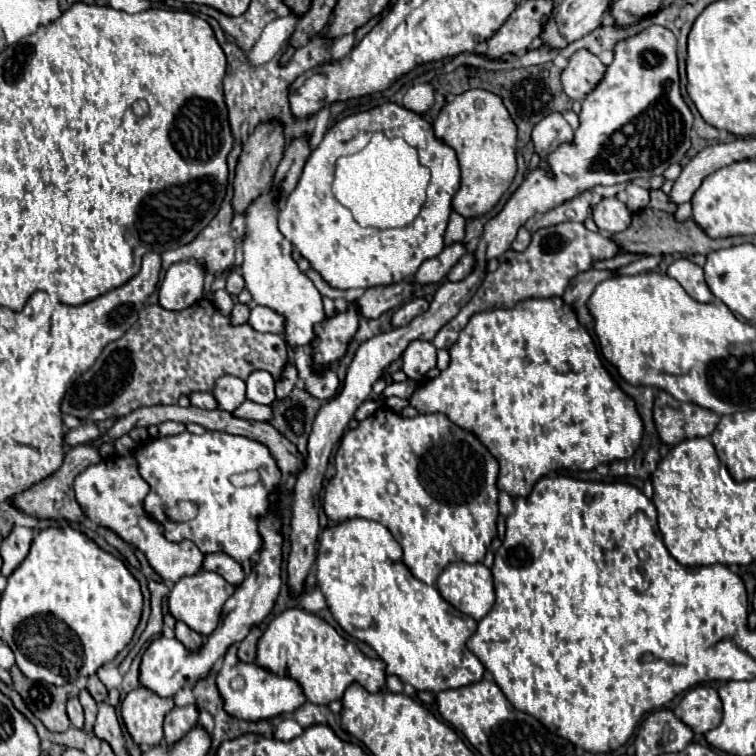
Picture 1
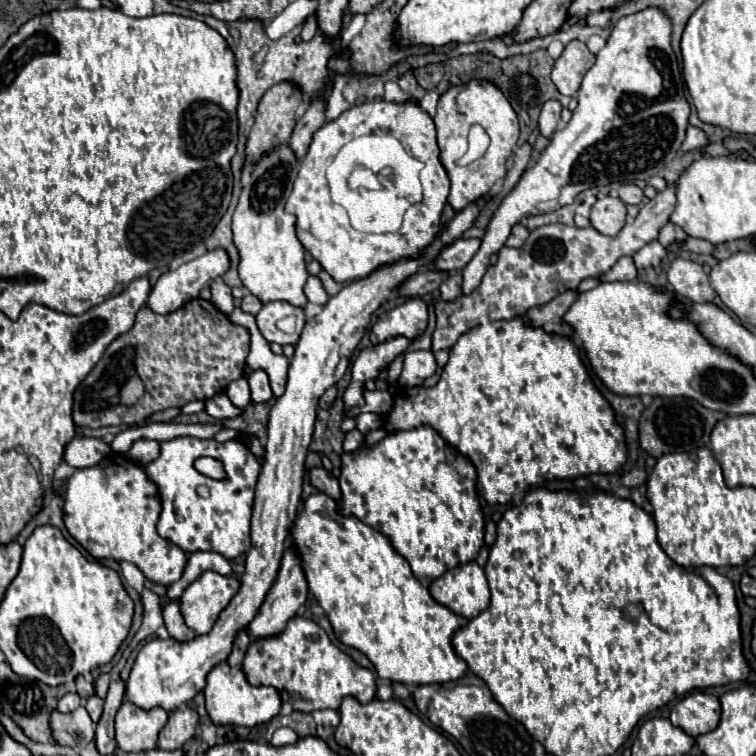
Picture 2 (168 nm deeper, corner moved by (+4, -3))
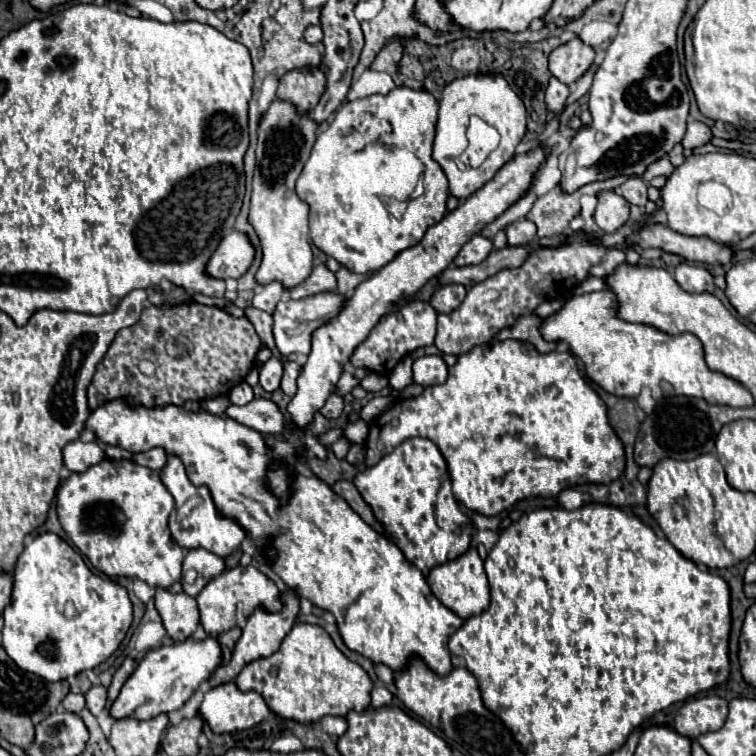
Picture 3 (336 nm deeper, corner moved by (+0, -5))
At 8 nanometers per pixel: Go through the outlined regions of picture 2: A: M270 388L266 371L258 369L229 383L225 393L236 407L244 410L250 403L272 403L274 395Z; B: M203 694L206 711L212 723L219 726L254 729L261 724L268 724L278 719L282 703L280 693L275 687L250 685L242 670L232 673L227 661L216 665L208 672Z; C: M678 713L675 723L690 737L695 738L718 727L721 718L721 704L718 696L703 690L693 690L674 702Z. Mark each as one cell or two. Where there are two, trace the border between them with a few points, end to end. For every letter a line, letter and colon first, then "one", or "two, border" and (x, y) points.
A: two, border (246, 375), (250, 397), (253, 402)
B: one
C: one

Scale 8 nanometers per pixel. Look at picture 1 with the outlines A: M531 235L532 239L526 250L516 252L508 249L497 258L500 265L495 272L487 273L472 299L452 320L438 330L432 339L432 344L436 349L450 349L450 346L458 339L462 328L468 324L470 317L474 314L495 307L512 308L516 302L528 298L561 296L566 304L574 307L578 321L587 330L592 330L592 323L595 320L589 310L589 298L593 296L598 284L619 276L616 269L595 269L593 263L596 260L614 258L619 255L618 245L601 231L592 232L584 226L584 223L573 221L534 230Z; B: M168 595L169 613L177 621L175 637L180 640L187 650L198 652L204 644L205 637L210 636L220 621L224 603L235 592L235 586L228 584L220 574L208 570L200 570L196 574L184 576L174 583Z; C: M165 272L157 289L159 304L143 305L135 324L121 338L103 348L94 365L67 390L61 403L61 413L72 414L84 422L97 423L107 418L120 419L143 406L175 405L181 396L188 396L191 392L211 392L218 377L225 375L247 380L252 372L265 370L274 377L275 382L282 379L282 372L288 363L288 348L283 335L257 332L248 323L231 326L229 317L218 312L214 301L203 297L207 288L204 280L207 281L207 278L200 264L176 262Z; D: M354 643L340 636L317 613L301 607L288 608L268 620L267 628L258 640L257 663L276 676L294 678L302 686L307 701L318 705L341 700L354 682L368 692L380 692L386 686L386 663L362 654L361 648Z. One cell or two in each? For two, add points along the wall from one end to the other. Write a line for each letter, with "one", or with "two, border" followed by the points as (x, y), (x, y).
A: two, border (592, 267), (580, 271), (566, 285), (561, 296)
B: two, border (177, 621), (185, 623), (203, 638)
C: two, border (203, 297), (179, 310), (165, 309), (158, 305)
D: one

